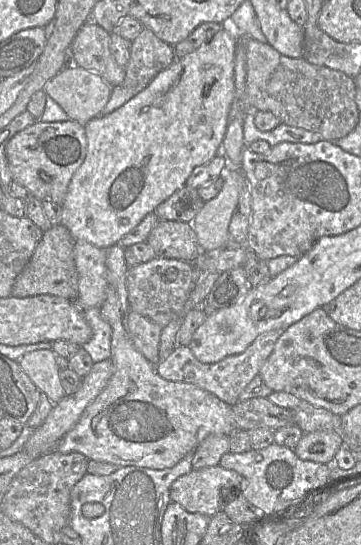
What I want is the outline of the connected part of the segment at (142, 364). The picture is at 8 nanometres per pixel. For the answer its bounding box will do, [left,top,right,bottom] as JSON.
[55,244,237,470]

